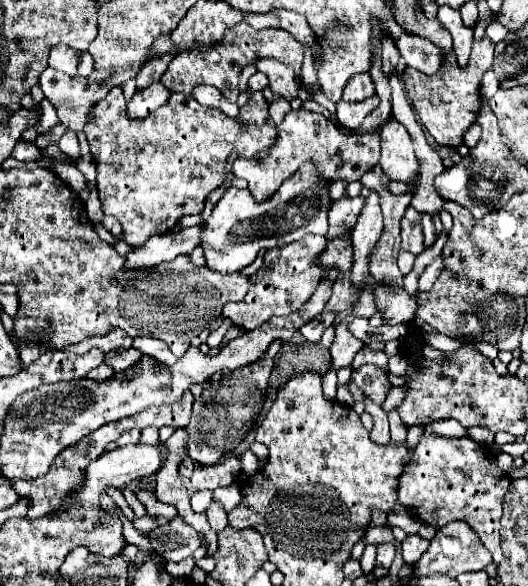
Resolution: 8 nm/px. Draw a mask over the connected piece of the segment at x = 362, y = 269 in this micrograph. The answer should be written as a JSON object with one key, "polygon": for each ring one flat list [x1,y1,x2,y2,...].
{"polygon":[[370,191,370,195,364,199,364,207,362,207,362,213,352,229,352,245,354,245,354,257,356,257,356,273,352,273,352,279,358,281,364,281,366,273,368,273,368,255,376,243,376,239,380,237,382,233,382,213,380,213,380,205,378,205,378,193,376,191]]}

